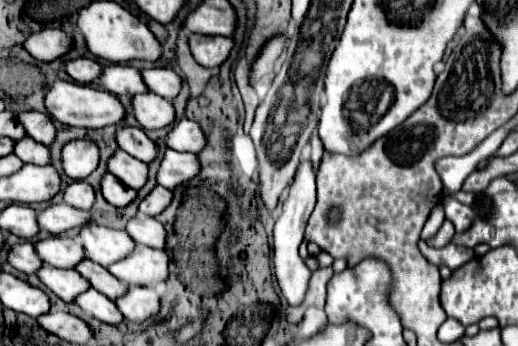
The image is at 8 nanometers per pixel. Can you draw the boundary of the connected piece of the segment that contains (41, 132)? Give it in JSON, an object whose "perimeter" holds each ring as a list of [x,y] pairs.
{"perimeter":[[[17,112],[19,122],[25,126],[27,134],[41,144],[53,144],[55,136],[57,136],[57,128],[53,124],[53,120],[47,114],[41,112]]]}

